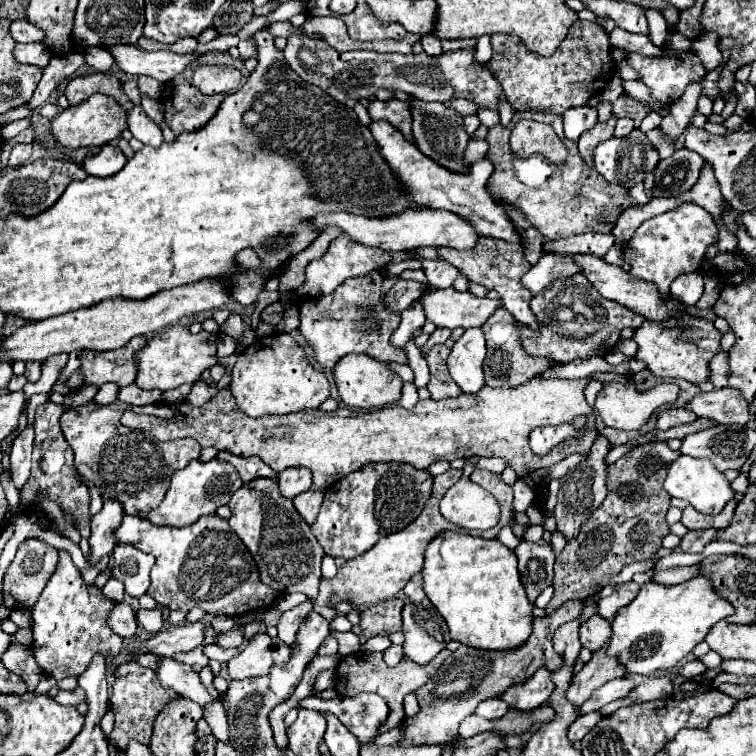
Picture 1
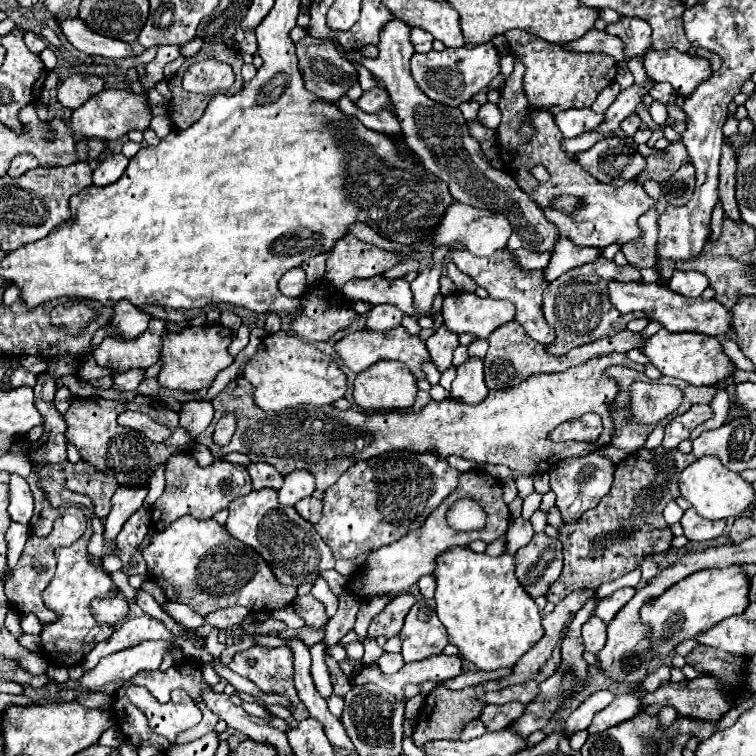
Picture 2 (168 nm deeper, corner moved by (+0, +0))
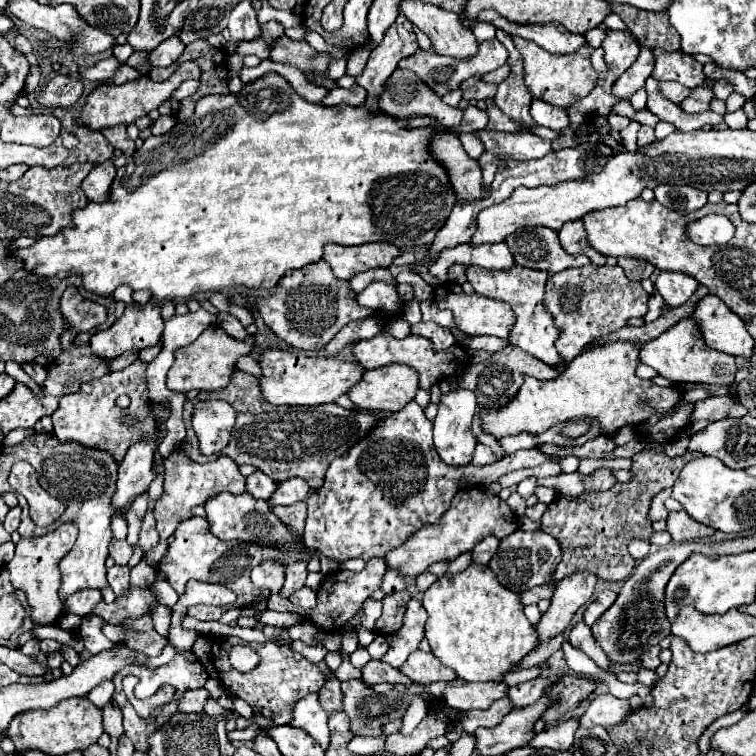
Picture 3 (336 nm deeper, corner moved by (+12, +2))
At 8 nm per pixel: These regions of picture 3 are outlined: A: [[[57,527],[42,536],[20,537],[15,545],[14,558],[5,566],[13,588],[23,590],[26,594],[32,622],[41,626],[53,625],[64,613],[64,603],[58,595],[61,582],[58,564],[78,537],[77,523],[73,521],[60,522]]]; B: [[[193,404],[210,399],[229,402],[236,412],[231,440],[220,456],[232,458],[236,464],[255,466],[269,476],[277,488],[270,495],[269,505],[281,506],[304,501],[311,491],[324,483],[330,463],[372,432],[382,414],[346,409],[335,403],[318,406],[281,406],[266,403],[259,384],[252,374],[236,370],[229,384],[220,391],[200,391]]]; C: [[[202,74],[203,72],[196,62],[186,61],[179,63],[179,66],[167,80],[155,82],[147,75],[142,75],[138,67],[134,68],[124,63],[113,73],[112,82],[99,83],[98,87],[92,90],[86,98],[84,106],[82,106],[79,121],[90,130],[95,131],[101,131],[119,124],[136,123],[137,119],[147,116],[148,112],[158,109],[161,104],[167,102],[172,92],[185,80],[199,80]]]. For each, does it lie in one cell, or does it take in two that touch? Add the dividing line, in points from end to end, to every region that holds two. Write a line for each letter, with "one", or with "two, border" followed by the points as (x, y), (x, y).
A: one
B: two, border (277, 483), (296, 475), (302, 478), (311, 490)
C: two, border (143, 75), (119, 84), (112, 82)

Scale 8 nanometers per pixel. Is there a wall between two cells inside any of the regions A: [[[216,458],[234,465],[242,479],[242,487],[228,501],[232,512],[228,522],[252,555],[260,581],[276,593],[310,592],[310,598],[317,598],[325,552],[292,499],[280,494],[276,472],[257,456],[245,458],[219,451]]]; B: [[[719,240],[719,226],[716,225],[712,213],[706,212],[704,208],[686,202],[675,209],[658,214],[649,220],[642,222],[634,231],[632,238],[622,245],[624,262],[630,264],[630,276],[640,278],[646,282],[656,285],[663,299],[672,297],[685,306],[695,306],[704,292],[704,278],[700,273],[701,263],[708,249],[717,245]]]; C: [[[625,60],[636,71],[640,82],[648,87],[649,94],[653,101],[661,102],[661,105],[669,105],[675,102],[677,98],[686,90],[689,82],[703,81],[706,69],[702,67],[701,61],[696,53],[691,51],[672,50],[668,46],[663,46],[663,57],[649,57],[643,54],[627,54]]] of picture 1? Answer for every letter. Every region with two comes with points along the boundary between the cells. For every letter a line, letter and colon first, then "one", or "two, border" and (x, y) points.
A: two, border (276, 477), (260, 476), (243, 483)
B: two, border (698, 271), (687, 271), (680, 274), (669, 285), (671, 296)
C: one

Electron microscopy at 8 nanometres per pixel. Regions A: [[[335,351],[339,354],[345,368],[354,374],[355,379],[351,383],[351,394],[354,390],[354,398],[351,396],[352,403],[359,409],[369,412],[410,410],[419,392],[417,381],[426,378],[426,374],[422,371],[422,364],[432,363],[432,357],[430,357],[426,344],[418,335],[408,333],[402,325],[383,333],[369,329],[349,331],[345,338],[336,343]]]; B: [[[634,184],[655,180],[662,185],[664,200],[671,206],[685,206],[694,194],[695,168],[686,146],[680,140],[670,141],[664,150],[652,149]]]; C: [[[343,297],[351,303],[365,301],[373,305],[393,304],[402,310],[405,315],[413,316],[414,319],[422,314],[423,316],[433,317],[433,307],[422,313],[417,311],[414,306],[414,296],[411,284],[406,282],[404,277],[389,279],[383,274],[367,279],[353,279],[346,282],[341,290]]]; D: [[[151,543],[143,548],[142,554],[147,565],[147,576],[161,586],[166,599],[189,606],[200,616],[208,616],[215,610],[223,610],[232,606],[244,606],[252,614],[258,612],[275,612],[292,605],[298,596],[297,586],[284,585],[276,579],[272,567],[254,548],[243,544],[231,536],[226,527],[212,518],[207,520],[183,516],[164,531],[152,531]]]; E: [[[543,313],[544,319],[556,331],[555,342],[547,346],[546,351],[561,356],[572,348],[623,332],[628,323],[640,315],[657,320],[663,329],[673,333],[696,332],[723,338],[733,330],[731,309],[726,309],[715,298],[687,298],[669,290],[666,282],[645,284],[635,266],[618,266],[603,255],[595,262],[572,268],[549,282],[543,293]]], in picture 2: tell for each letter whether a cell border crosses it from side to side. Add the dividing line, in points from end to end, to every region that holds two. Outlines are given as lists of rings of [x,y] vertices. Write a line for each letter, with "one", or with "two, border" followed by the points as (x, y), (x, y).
A: two, border (354, 374), (377, 361), (391, 359), (402, 361), (417, 380)
B: two, border (691, 163), (687, 162), (682, 165), (662, 185)
C: one
D: one
E: two, border (643, 281), (612, 281), (607, 291), (610, 302), (619, 311), (641, 314)

